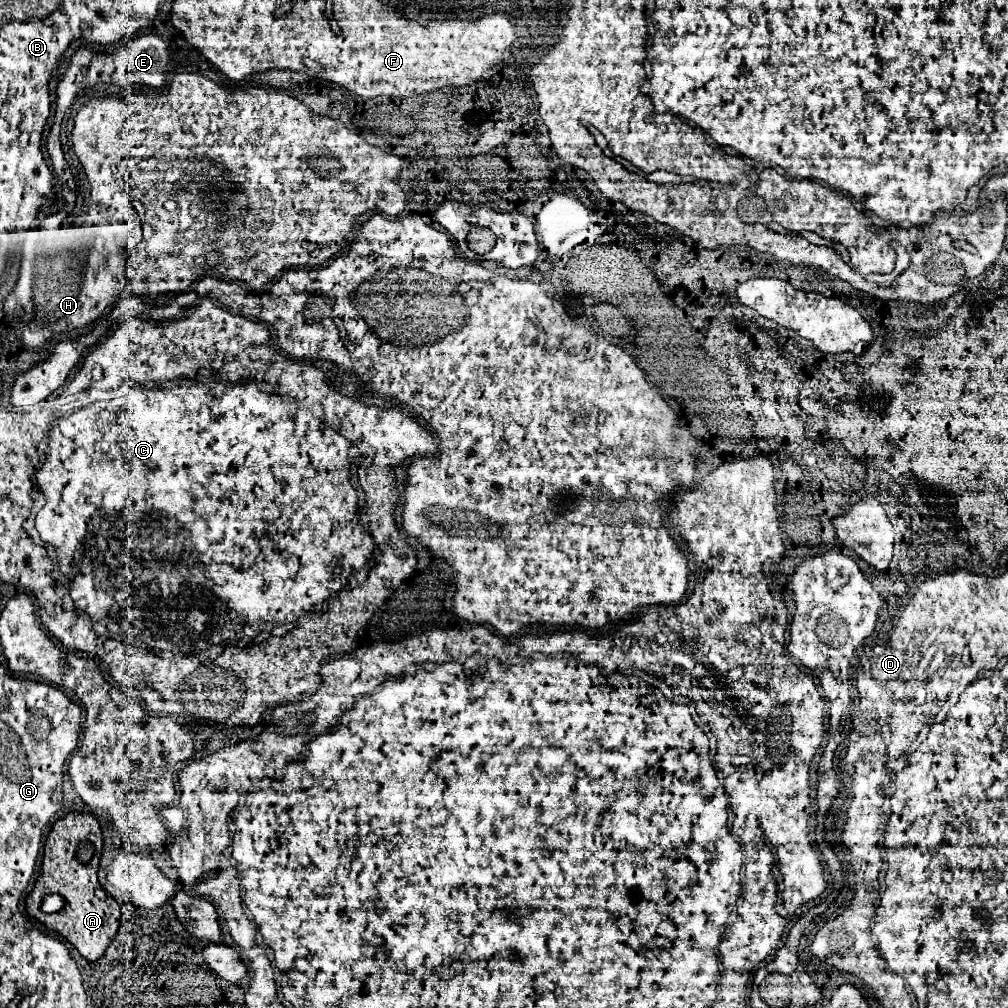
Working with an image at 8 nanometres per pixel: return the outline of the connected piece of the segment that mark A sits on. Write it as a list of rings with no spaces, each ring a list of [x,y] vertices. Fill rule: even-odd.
[[[68,813],[66,817],[54,823],[48,835],[48,841],[44,845],[42,875],[36,881],[32,893],[26,897],[28,915],[44,923],[48,929],[64,935],[78,949],[78,953],[90,963],[96,963],[104,957],[108,945],[112,943],[112,939],[120,929],[120,905],[112,895],[100,889],[100,883],[96,879],[100,857],[102,857],[102,831],[94,815]],[[82,841],[88,841],[94,845],[94,857],[88,863],[82,863],[76,857],[76,851],[80,849]],[[52,893],[64,899],[64,907],[58,913],[44,913],[42,901],[46,895],[52,895]]]

